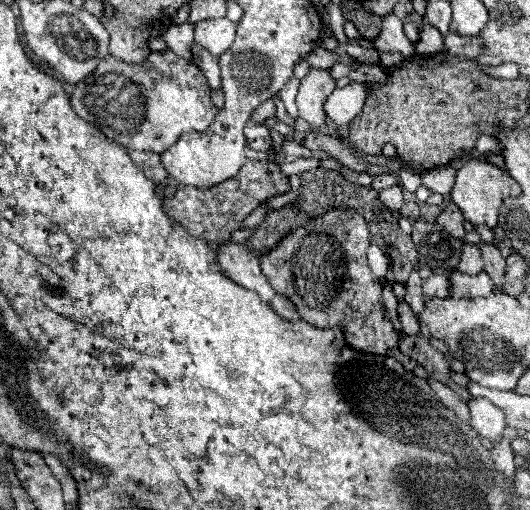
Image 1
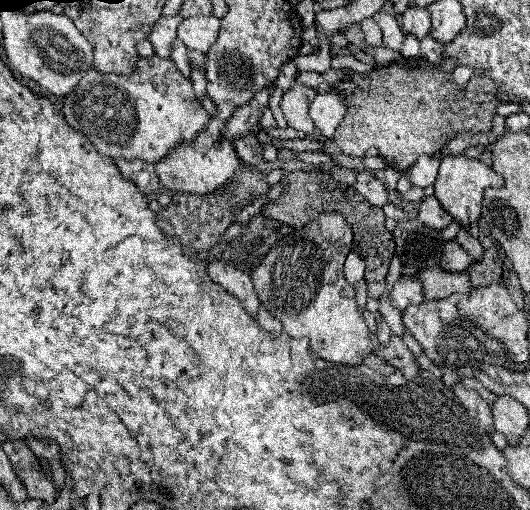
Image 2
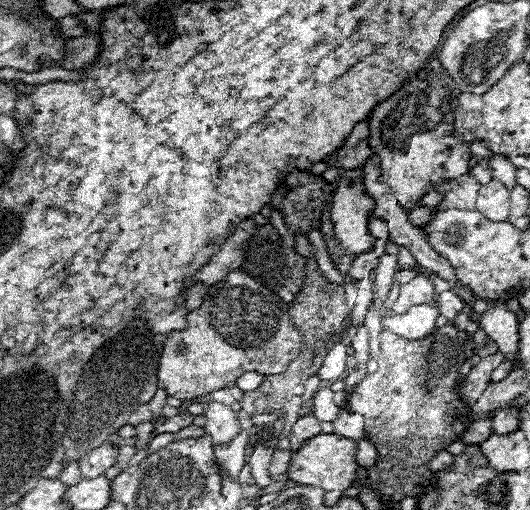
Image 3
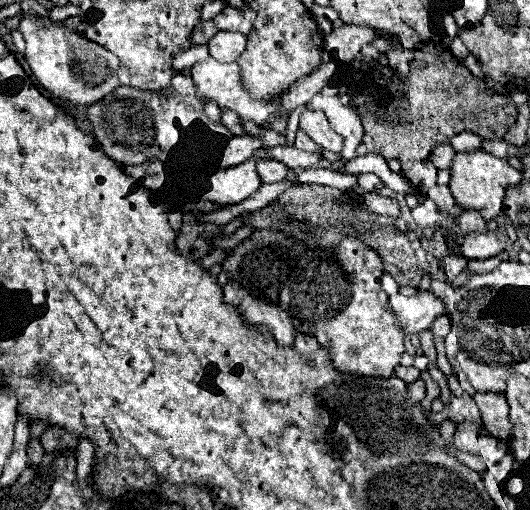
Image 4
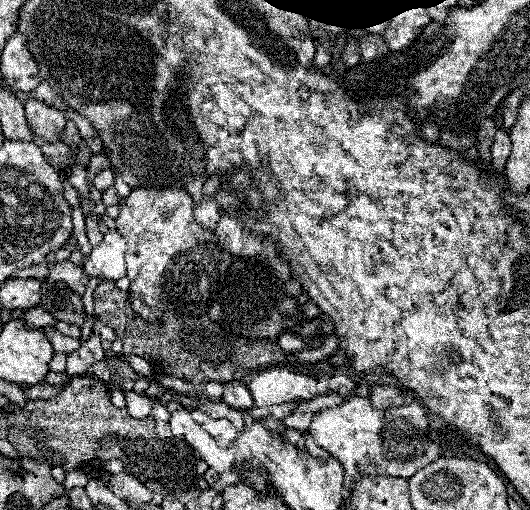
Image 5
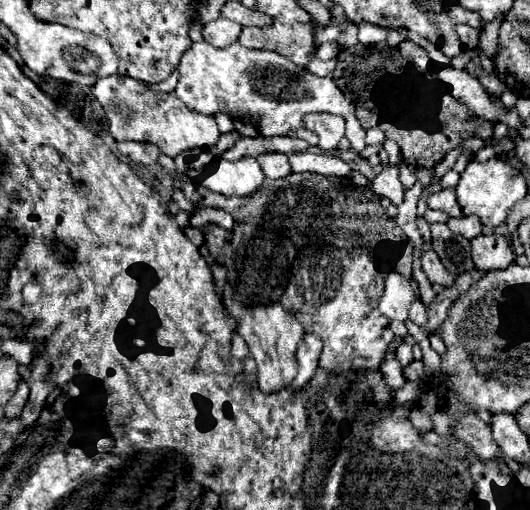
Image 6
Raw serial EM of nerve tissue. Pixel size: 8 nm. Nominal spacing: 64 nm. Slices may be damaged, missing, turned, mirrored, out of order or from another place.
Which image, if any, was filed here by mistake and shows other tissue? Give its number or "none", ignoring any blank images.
none

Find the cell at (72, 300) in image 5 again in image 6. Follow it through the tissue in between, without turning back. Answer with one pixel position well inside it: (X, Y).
(455, 253)

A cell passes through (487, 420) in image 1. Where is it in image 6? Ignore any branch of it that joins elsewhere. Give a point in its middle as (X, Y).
(515, 445)

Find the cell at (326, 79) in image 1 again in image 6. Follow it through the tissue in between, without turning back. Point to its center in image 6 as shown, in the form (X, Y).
(330, 127)

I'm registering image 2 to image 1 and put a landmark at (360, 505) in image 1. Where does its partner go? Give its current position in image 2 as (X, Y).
(380, 503)

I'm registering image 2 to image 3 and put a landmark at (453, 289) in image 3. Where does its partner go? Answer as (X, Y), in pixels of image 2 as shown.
(291, 75)

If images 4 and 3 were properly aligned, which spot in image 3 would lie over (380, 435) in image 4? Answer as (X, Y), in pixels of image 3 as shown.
(96, 374)

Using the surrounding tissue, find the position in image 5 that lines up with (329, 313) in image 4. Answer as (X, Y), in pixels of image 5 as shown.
(184, 255)

